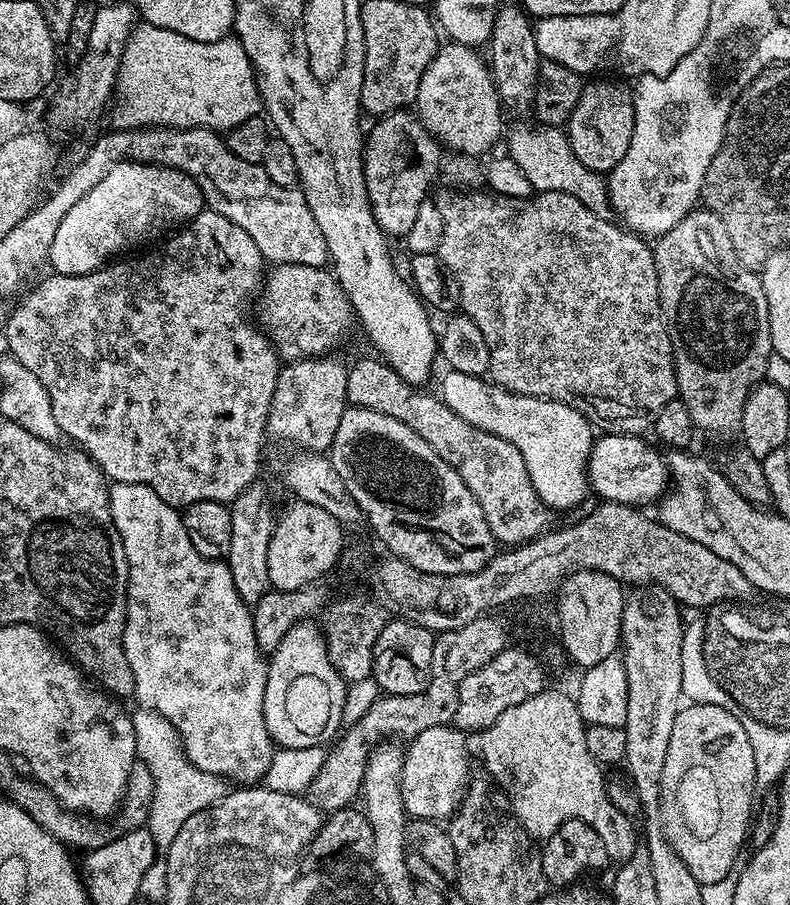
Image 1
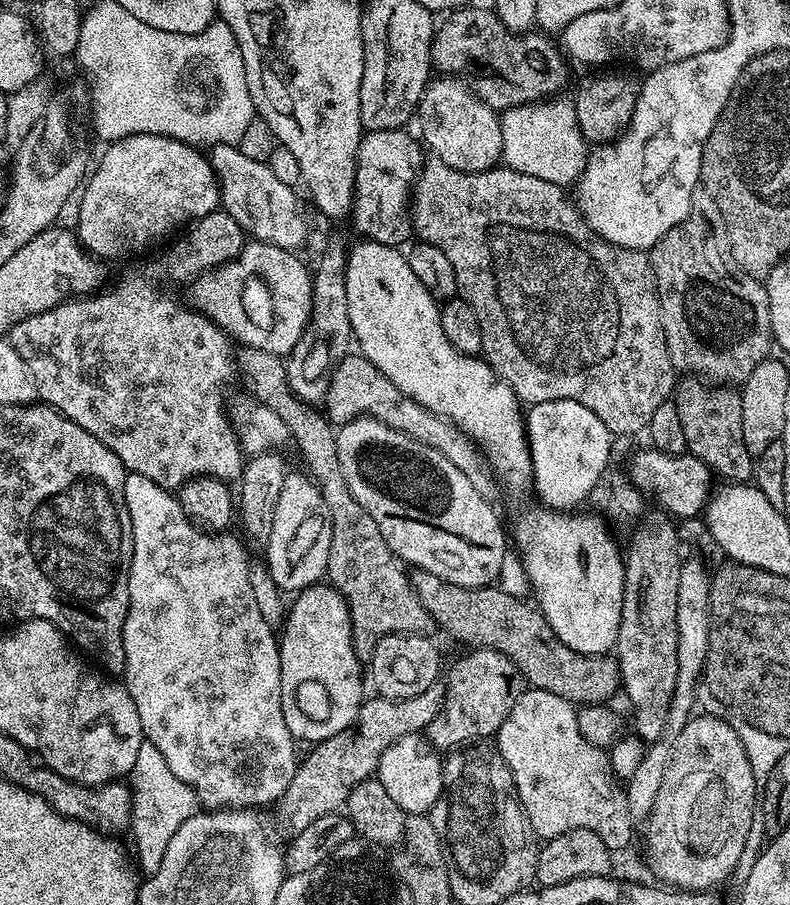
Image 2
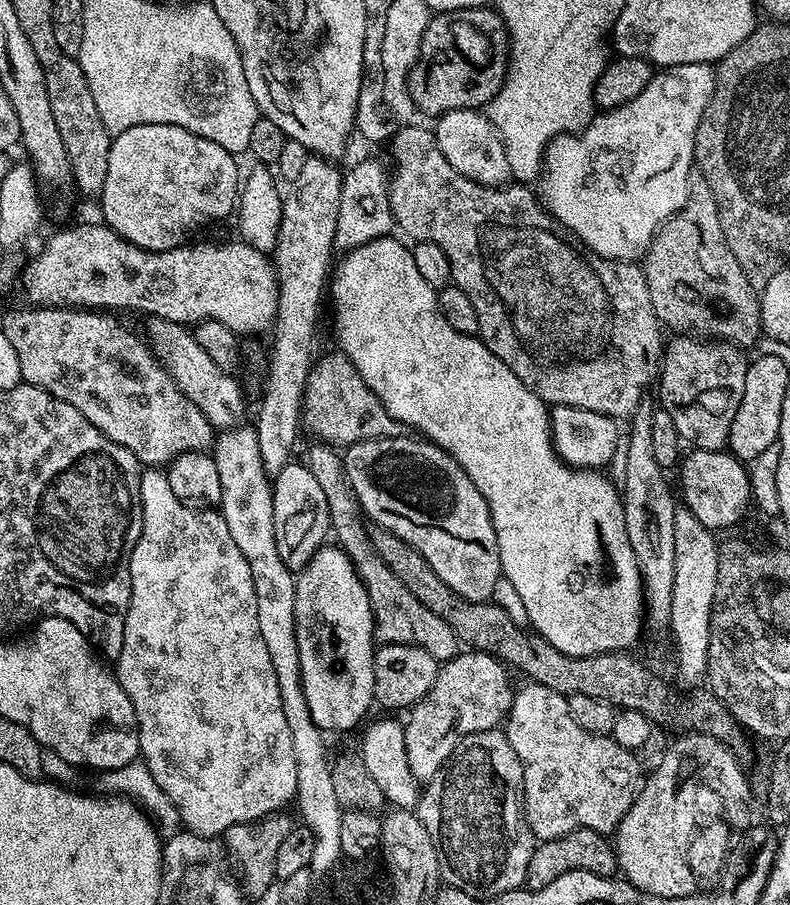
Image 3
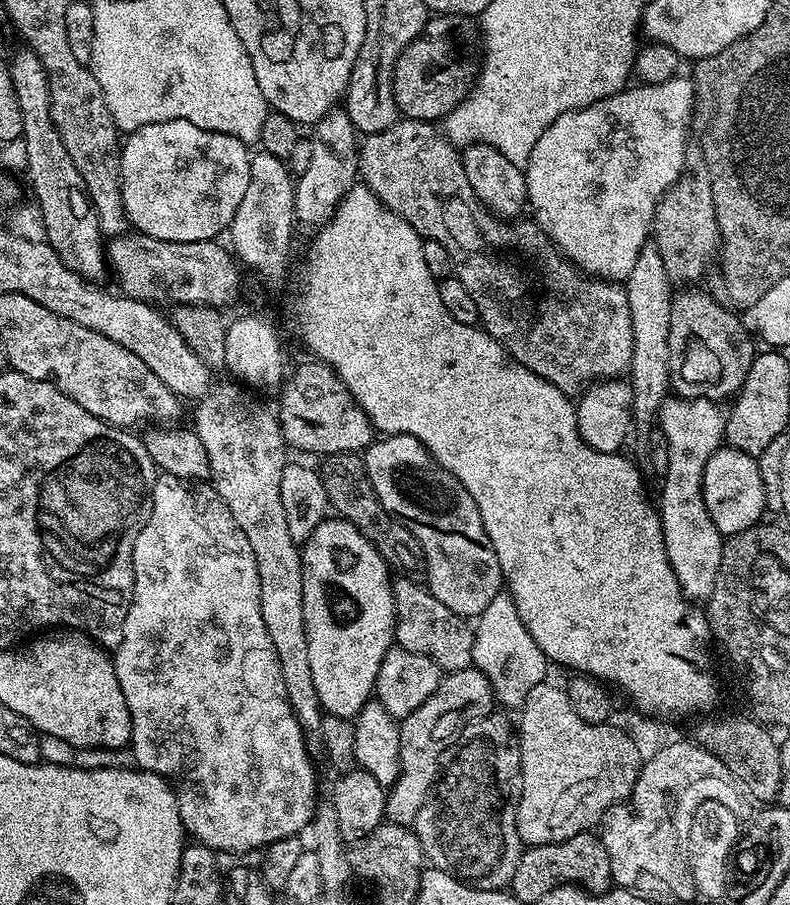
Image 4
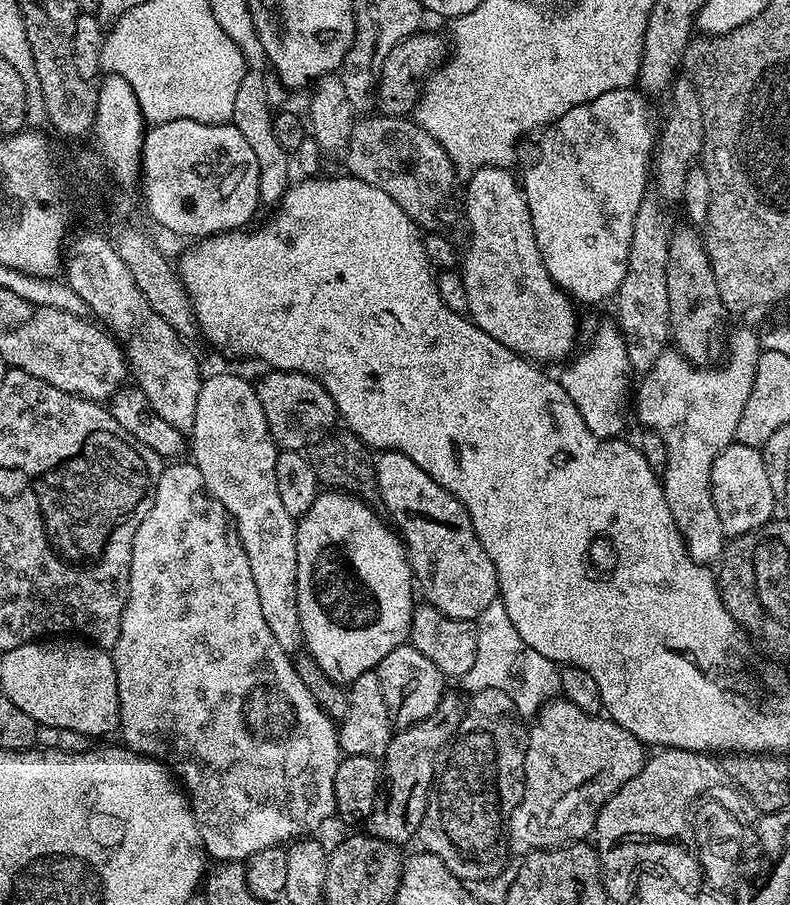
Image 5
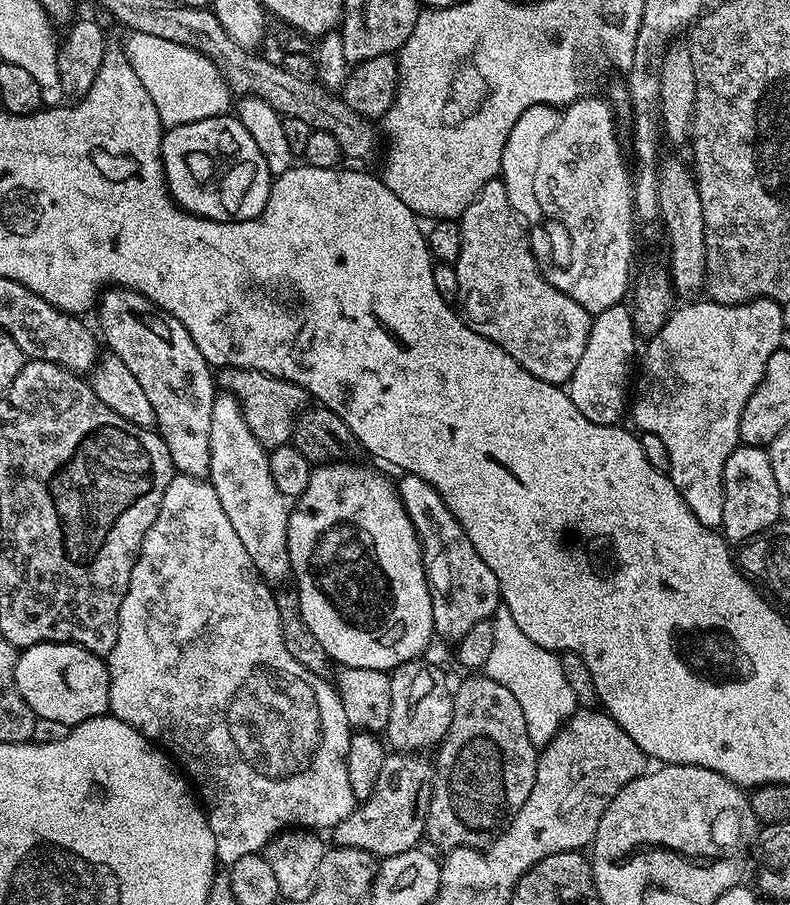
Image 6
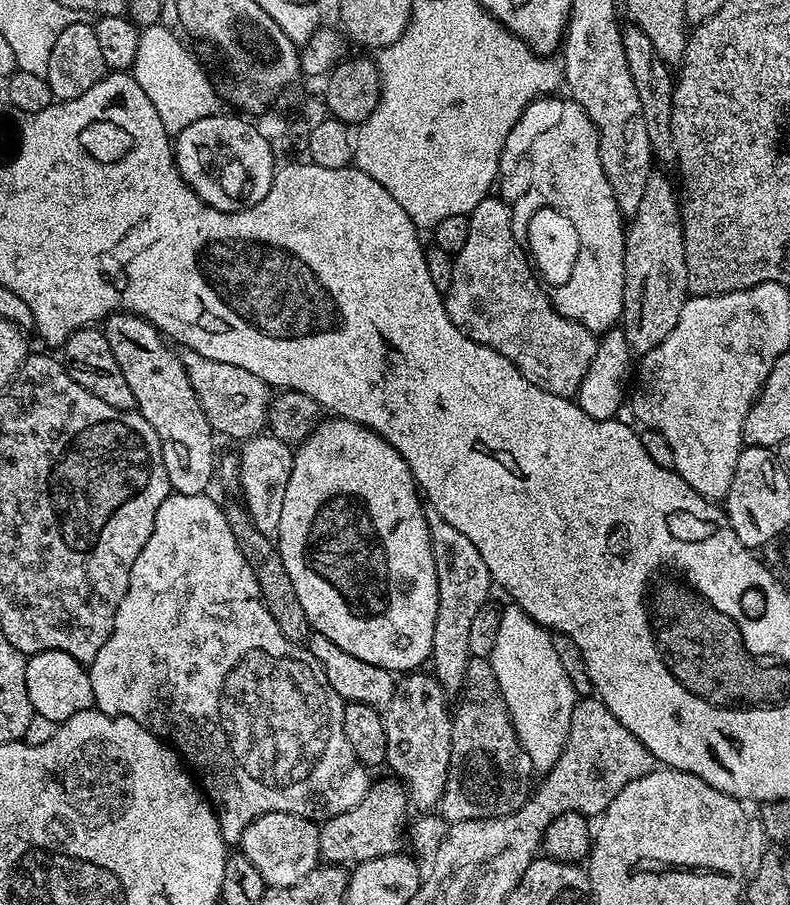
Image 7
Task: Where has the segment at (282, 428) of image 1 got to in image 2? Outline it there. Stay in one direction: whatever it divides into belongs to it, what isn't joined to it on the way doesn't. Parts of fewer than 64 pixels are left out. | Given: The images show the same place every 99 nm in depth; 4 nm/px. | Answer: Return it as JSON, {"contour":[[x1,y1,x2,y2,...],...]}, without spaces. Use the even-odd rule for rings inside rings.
{"contour":[[332,244,320,256,316,268,312,272,312,313,308,319,308,328,298,338,294,350,286,357,288,370,288,385,293,394,305,404,319,405,323,401,328,387,332,381,334,370,342,362,344,356,349,355,354,344,352,327,350,326,350,306,346,302,346,266,348,265,348,253,345,245]]}

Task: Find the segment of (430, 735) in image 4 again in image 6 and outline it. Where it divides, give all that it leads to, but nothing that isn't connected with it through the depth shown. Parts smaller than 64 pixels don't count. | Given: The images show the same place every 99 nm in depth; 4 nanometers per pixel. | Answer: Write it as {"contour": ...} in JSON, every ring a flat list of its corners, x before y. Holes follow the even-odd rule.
{"contour":[[393,751,386,762,382,762,374,794,353,807,349,816,342,817,336,829,334,824,331,832,336,840,333,841,342,848,366,850,377,858,402,854,417,847,426,836,424,827,432,797,433,775,434,764,427,755]]}

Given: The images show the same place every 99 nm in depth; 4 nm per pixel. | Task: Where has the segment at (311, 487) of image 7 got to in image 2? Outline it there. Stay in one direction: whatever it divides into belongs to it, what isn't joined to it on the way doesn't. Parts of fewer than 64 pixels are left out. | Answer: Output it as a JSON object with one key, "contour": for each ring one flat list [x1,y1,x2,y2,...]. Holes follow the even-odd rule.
{"contour":[[321,582,319,584,312,584,309,588,302,589,301,592,295,593,293,602,287,609,286,615,282,621,282,629,278,636,278,643,280,646,280,685,282,686,282,718,286,720,286,730,290,730,293,740,303,742,303,740,312,740,311,742,319,742,326,738,334,738,334,734,338,734,342,730,346,730,356,721,356,715,360,709,361,704,366,699,364,693,364,684,366,688,366,676,360,673,360,664,362,664,362,657,356,652,356,647,352,645,352,627,350,626,350,614,346,602,342,598,342,594,331,583]]}

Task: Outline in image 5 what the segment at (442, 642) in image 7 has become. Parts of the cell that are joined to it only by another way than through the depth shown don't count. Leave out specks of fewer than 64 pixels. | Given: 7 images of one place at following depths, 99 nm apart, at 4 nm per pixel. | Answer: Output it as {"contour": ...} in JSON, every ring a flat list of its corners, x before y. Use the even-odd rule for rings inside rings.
{"contour":[[384,450,376,456,376,491,379,503,384,503,383,511,387,519,394,525,408,549,412,575,419,591,420,588,424,591,423,599,450,618,473,622,479,620,486,606,497,603,500,583,494,562,490,562,490,554,486,554,482,542,478,542,478,534,466,506,458,502,450,490,438,486,438,482,434,482,434,478,430,478,430,474,426,474,418,462,414,462,414,458,406,458,406,454,401,452]]}

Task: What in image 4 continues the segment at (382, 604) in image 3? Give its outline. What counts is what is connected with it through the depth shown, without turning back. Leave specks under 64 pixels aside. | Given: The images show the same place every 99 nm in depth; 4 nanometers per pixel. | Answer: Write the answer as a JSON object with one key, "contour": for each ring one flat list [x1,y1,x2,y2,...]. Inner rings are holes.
{"contour":[[393,579,392,593,396,607,394,640,399,647,430,658,444,674,473,667,474,628,465,617,442,606,423,583,414,580]]}

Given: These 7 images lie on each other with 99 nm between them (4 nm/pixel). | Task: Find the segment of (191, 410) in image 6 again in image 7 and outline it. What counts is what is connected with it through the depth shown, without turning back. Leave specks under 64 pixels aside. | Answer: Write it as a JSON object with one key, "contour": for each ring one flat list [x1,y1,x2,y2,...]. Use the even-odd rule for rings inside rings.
{"contour":[[133,312,112,313,111,316,107,317,107,319,103,321,102,331,106,338,106,342,110,342,110,350,114,350,114,358,118,358,118,366,122,366,122,374,126,374,126,382,130,385,130,391,134,393,134,398,136,399,136,408,140,415,146,418,146,422,150,422,150,426,154,426,154,430,158,434,158,438,160,439,160,449,162,450,162,462,166,466,166,478,170,482,172,492,177,492,178,494,194,494,195,496,205,495,205,493,209,491,208,487,212,484,212,476,214,480,214,477,218,472,218,451,216,452,217,437,214,435,210,422,206,418,206,414,196,397,194,386,190,384,190,378,182,366,182,362,180,361,180,352,177,351,171,343,169,343,160,329,155,328,149,320,143,320,142,317,135,316]]}

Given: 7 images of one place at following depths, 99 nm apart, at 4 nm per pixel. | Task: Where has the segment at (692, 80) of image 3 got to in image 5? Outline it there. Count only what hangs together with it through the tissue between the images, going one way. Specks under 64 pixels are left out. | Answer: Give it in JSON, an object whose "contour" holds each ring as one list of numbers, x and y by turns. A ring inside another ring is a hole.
{"contour":[[635,87,623,88,622,90,610,90,602,94,602,98,594,98,588,104,574,106,562,118,556,120,556,132,544,140,545,155,541,158,536,170,536,186,530,190,524,190,524,195,528,197,528,209,534,222,534,234,538,242,538,250,542,254,542,262,550,274,552,281,559,288,564,289,573,301,584,304,596,304,599,300,611,301,617,295,622,286,622,278,626,278,626,266,628,265,628,255,630,254,630,234,634,234,634,218,638,215,638,208,646,198,644,187,650,184,650,165,654,160,654,128,652,132,652,112,648,109,649,101,645,93]]}

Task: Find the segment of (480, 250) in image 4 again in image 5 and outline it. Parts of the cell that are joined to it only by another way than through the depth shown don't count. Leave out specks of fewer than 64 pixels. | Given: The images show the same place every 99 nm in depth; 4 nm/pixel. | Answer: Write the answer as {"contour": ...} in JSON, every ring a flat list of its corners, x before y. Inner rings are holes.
{"contour":[[372,114,367,118,357,119,343,156,348,163,347,175,357,176,362,182,382,190,382,194,390,194,390,198,394,198,394,202,398,202,398,206,402,206,402,210,406,210,409,218,421,229,432,230,437,227,436,219,447,210,448,203,452,200,458,173,450,154,446,154,443,146,429,132,422,130,422,126,417,124,415,119,383,114]]}

